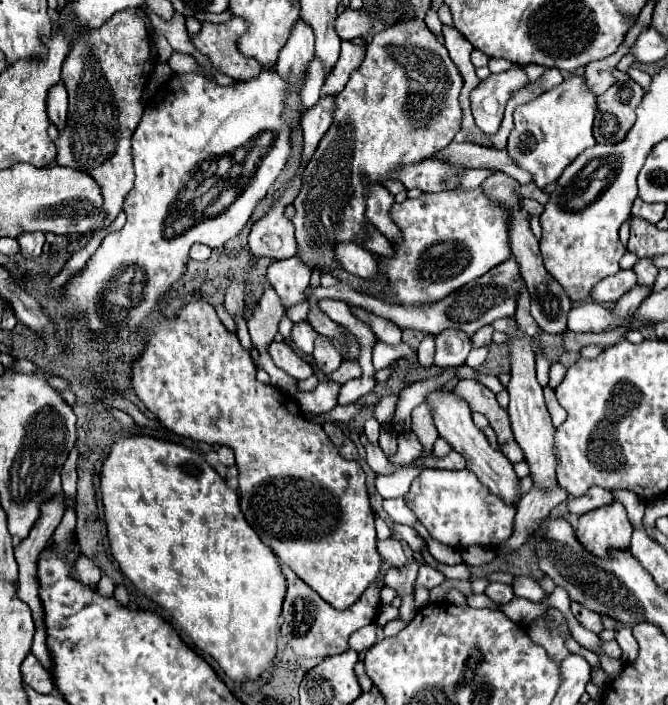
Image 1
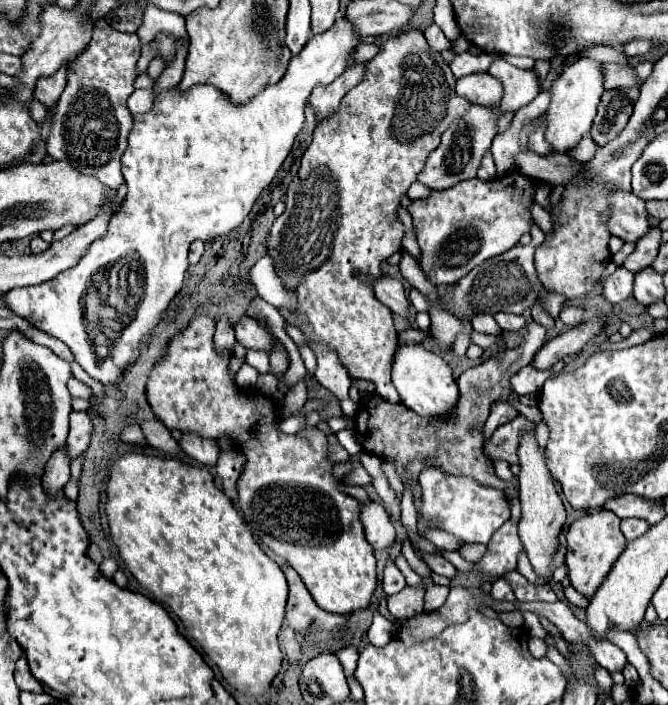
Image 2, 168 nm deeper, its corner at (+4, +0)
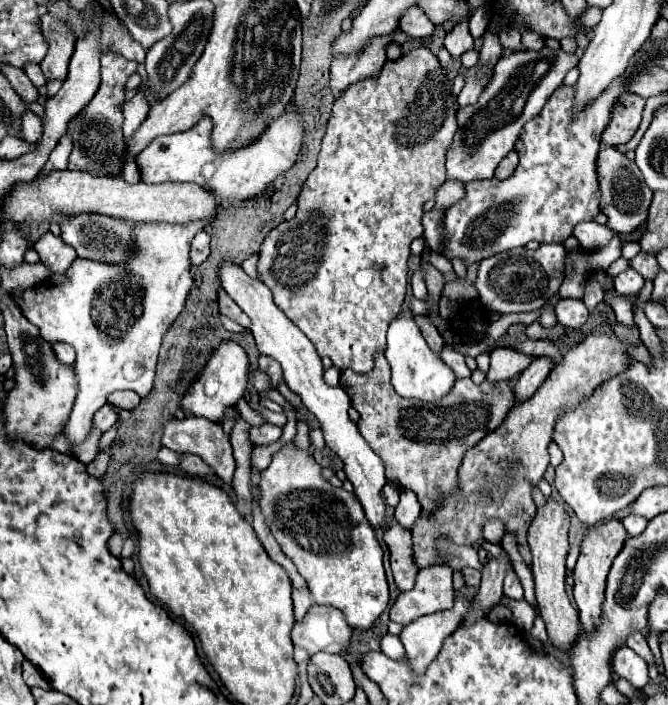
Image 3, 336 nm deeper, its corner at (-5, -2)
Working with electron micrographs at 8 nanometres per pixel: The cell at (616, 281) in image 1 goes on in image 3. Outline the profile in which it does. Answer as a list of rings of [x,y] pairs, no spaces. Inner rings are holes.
[[[628,268],[626,272],[622,272],[614,278],[614,290],[620,296],[626,296],[630,300],[634,300],[638,296],[642,286],[644,286],[644,278],[638,276],[638,272],[634,268]]]

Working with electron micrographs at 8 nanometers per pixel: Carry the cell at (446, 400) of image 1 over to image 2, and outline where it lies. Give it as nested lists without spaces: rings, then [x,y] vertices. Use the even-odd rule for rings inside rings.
[[[397,342],[393,356],[395,358],[393,358],[393,368],[391,368],[391,380],[401,396],[401,402],[407,408],[415,410],[417,414],[425,418],[443,416],[447,414],[447,410],[455,408],[457,398],[459,398],[459,388],[455,384],[455,378],[451,376],[449,364],[439,354],[425,350],[421,344]]]

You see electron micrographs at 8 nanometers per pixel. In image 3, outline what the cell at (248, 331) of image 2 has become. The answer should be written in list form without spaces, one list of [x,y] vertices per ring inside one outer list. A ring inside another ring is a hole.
[[[220,290],[220,294],[218,294],[218,304],[220,304],[220,314],[222,314],[222,316],[232,318],[234,322],[238,322],[240,326],[244,326],[246,330],[252,326],[252,320],[238,308],[238,304],[236,304],[234,300],[230,300],[230,298],[226,296],[224,290]]]

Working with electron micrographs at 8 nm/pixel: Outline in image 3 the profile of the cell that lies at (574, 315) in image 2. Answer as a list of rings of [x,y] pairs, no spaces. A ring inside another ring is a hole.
[[[564,298],[560,300],[560,304],[556,304],[556,318],[562,326],[568,328],[582,328],[582,324],[588,320],[588,308],[584,306],[582,300],[572,300],[572,298]]]

